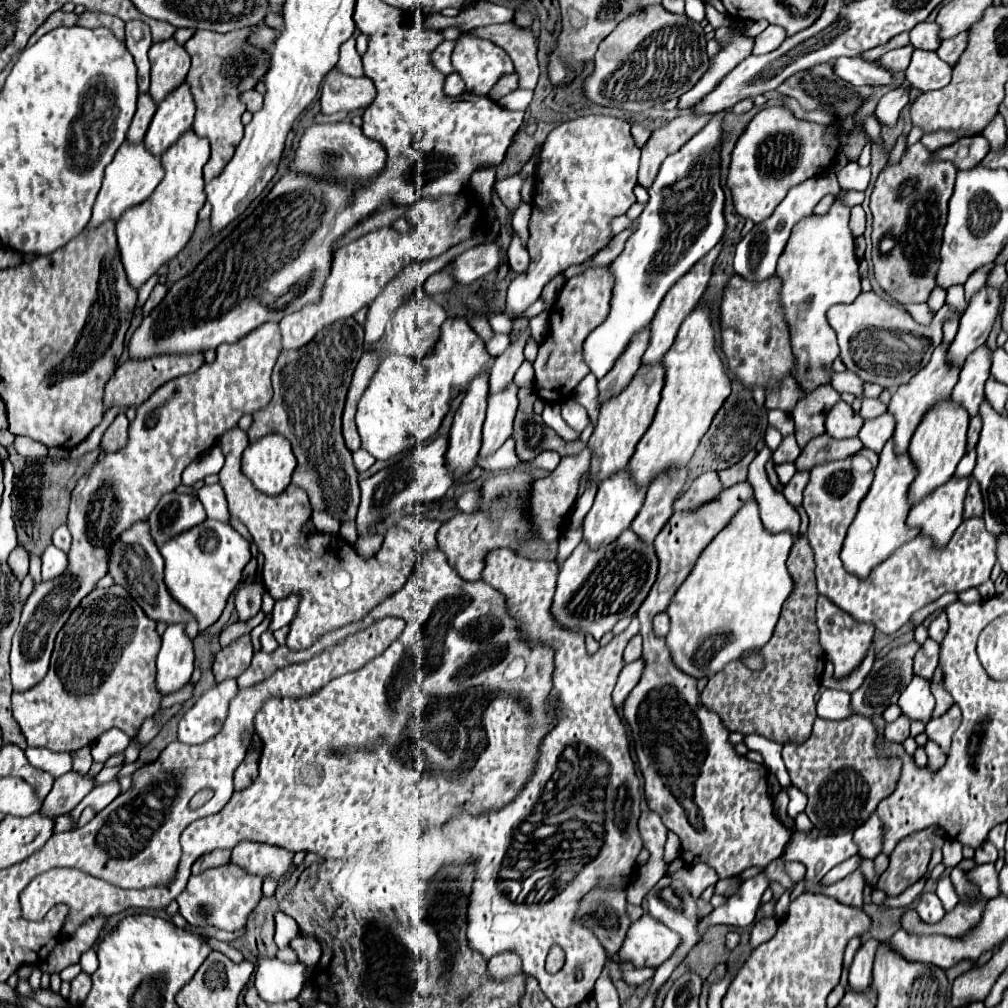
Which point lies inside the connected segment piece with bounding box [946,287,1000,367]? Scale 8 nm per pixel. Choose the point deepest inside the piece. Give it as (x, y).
(977, 321)

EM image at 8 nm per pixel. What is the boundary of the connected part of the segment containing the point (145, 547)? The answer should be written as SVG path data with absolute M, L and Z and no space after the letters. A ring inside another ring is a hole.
M148 519L136 521L136 525L128 527L112 543L108 559L110 559L108 573L114 577L114 583L128 589L128 593L136 599L136 603L144 609L144 613L148 617L152 617L154 621L164 621L164 623L186 623L188 625L186 627L188 635L192 639L198 635L196 619L184 607L180 607L180 603L172 601L172 595L168 593L168 589L164 585L164 577L162 577L164 561L162 561L162 555L160 555L160 549L156 545L156 541L152 541L152 535L148 533ZM112 555L118 555L118 557L114 559Z

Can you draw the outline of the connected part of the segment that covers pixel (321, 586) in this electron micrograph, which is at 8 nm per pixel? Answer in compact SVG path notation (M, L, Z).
M234 427L220 437L218 445L226 457L226 463L220 469L218 477L228 499L230 515L248 527L258 551L266 557L262 581L268 593L274 599L282 599L290 593L302 595L298 613L290 623L290 633L286 639L286 645L292 651L302 651L312 645L316 637L322 637L324 633L330 633L340 625L348 625L366 617L380 601L396 593L408 581L412 569L416 569L416 565L420 563L422 553L438 549L436 533L442 523L416 515L404 517L402 521L398 521L398 525L388 529L382 549L370 559L360 557L352 549L352 545L348 545L338 535L318 533L308 539L300 537L300 529L312 513L306 493L296 485L288 485L288 489L278 497L260 493L240 471L240 459L248 443L248 433L240 427Z

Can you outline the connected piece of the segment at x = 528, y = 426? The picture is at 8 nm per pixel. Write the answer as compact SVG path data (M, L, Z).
M522 387L518 391L518 399L520 399L520 405L514 419L512 437L516 441L516 453L522 461L536 457L544 449L552 449L564 457L564 455L576 455L586 447L580 439L564 441L554 429L550 429L542 421L542 415L534 413L534 401L538 399L534 389Z

